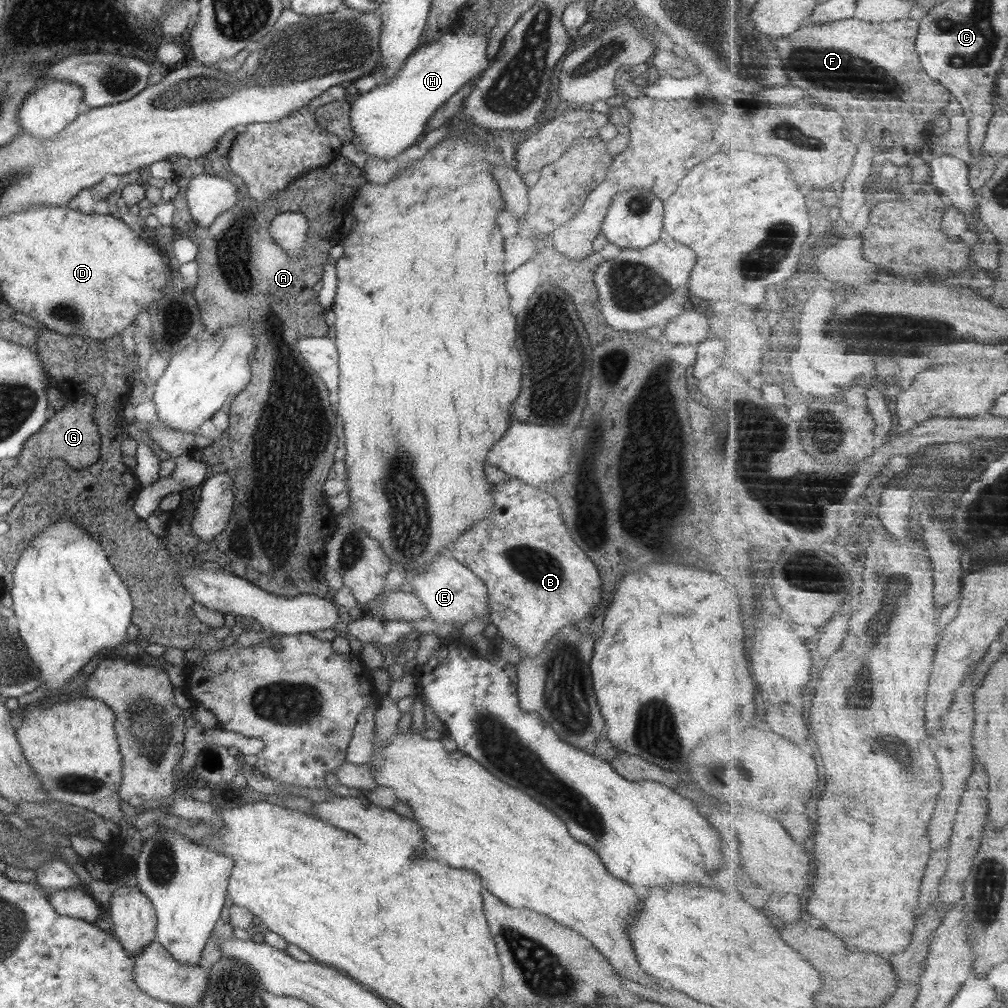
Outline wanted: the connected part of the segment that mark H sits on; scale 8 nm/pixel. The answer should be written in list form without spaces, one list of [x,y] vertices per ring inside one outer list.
[[[488,7],[490,13],[487,21],[480,23],[475,32],[468,36],[467,32],[462,28],[462,24],[451,29],[449,33],[441,36],[439,40],[434,41],[428,46],[419,47],[401,66],[389,83],[378,84],[374,90],[366,94],[357,94],[350,102],[349,124],[353,131],[351,142],[361,146],[365,151],[366,160],[391,160],[395,156],[403,154],[403,149],[410,147],[415,143],[415,138],[423,132],[423,126],[427,119],[439,109],[445,101],[460,90],[461,87],[469,81],[470,78],[476,77],[483,72],[491,61],[485,57],[485,48],[487,48],[487,32],[495,26],[497,19],[492,19],[494,8]]]

